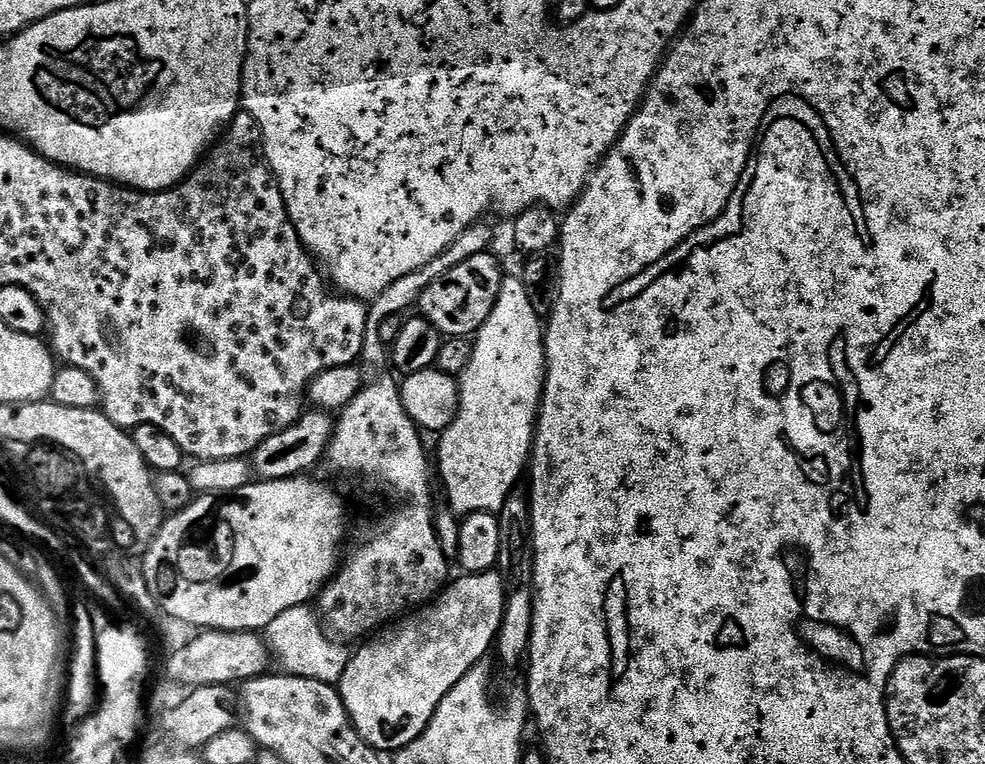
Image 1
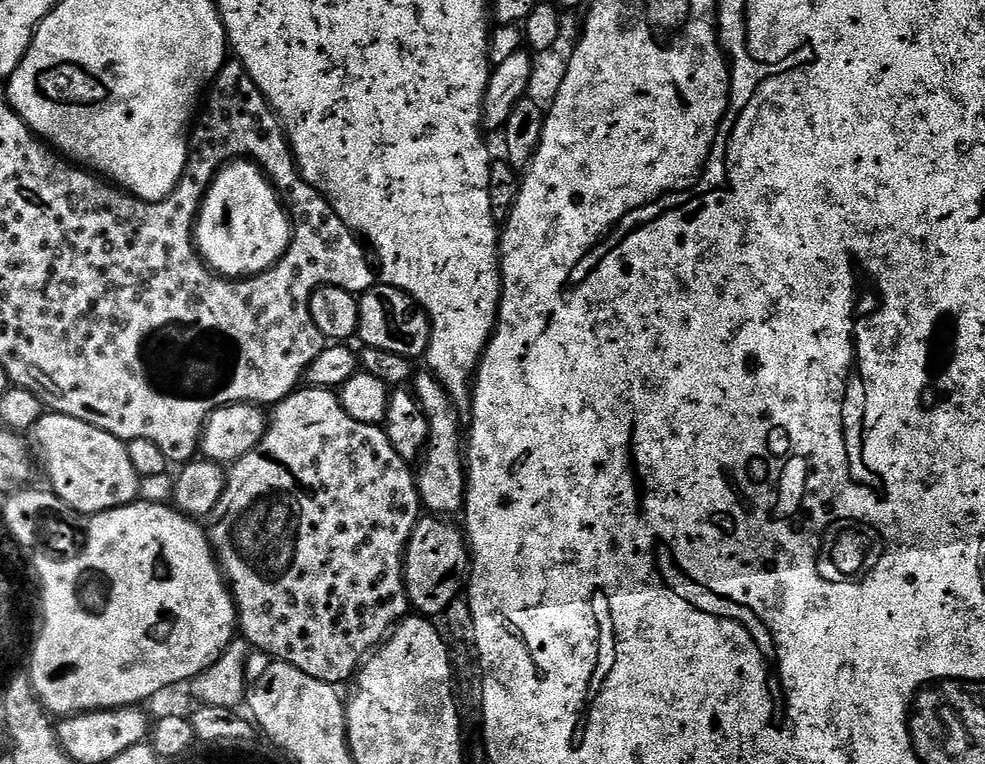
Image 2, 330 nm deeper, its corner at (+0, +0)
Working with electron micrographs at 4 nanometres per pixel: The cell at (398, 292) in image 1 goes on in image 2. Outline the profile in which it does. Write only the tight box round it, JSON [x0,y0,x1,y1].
[207,386,422,686]

